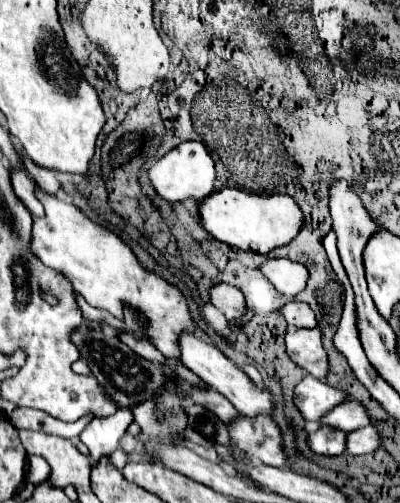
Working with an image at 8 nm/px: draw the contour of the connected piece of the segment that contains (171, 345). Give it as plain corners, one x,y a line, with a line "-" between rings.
37,188
37,198
45,208
45,216
33,216
31,230
31,250
37,258
51,270
61,272
91,306
103,308
111,312
115,318
123,318
123,304
143,312
149,318
149,326
145,330
147,338
167,356
179,358
179,334
183,330
193,330
195,324
191,320
189,308
181,292
167,284
153,272
141,268
139,260
131,252
131,248
109,228
103,228
89,220
77,206
57,200
51,194
45,194

